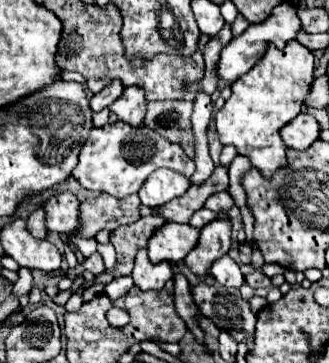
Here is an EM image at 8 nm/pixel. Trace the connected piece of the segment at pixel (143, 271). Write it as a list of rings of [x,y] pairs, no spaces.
[[[138,250],[132,278],[140,290],[162,290],[162,286],[172,278],[172,270],[168,262],[152,264],[146,256],[146,250]]]

